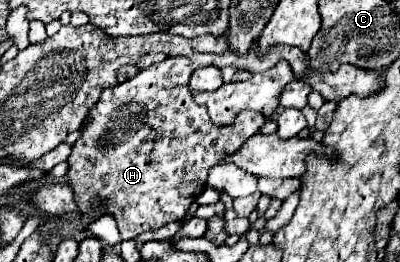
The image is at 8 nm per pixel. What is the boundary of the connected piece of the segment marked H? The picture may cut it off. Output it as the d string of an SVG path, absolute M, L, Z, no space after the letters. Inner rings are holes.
M253 44L245 56L229 48L223 54L207 54L205 52L205 54L193 54L193 56L165 58L161 64L137 72L133 78L117 84L115 88L105 89L99 102L95 104L95 108L91 108L89 114L93 120L89 124L85 124L81 138L75 142L73 152L67 158L67 162L69 162L67 184L71 184L71 188L75 192L75 202L77 202L79 214L81 216L111 214L117 220L117 226L119 226L123 240L135 240L143 232L153 232L169 222L185 220L191 202L205 190L209 170L215 164L219 164L227 154L235 152L249 136L253 136L265 120L263 114L243 110L235 118L235 124L227 124L227 126L211 124L207 108L199 106L193 100L193 92L189 88L191 72L199 66L212 64L220 69L235 66L251 70L255 74L255 72L265 72L267 68L275 66L279 60L287 60L299 80L305 80L305 74L309 74L309 86L315 92L319 92L325 100L339 100L349 94L367 96L367 94L375 92L375 88L379 88L379 72L377 70L363 70L363 68L355 68L351 64L341 64L339 70L321 74L311 68L309 56L295 46L271 46L261 58L259 58L257 44ZM199 180L201 180L201 188L193 188ZM95 198L101 198L99 206L93 206Z

